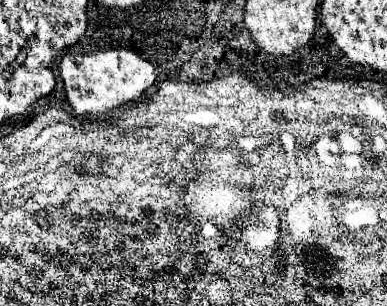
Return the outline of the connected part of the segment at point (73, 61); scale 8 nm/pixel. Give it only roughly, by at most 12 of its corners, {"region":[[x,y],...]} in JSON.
{"region":[[128,49],[68,53],[58,71],[78,115],[136,101],[154,65]]}

